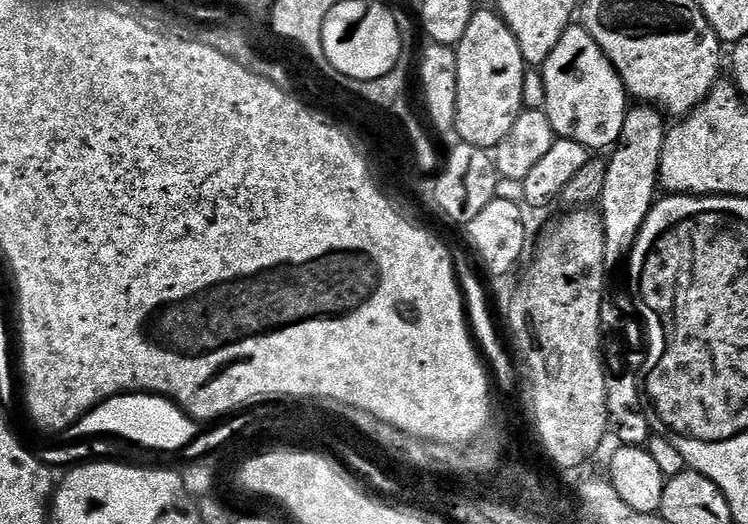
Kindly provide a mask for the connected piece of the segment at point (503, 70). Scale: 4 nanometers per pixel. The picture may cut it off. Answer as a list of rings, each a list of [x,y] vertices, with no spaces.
[[[477,7],[473,11],[466,34],[454,45],[458,62],[458,114],[454,132],[470,146],[494,150],[525,111],[522,82],[526,65],[518,38],[500,13],[488,8]]]

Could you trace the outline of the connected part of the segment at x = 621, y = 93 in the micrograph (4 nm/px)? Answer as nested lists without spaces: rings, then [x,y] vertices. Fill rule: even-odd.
[[[569,26],[564,31],[542,71],[546,82],[546,102],[542,110],[550,118],[550,126],[554,126],[559,139],[578,142],[590,150],[608,150],[618,143],[622,122],[630,107],[628,89],[607,54],[583,26]]]

